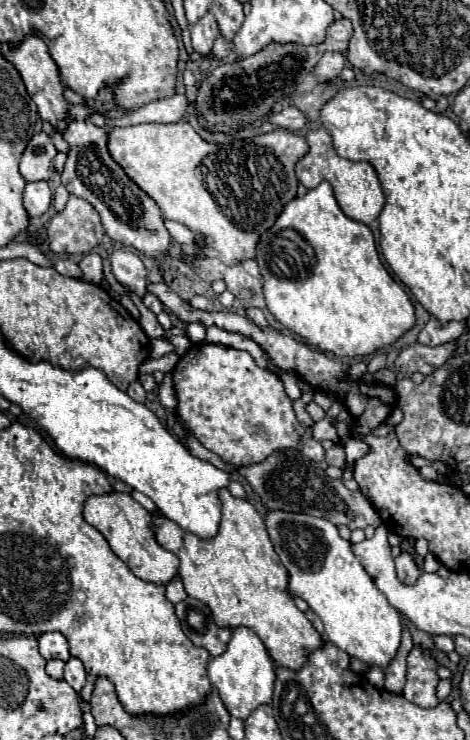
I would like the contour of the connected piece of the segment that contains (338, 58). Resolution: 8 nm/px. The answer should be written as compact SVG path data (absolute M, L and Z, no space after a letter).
M327 52L327 54L323 54L323 58L313 68L313 76L315 76L317 82L327 82L327 80L337 78L343 68L345 68L343 54L339 54L339 52Z

